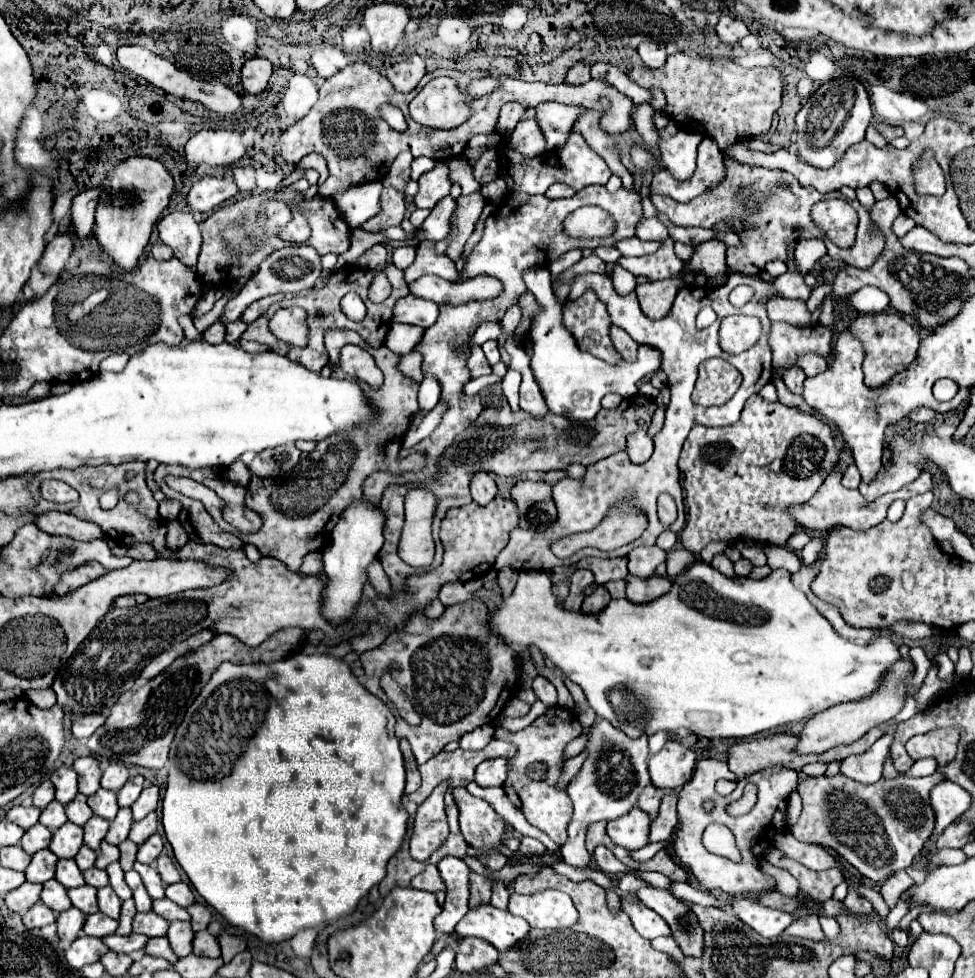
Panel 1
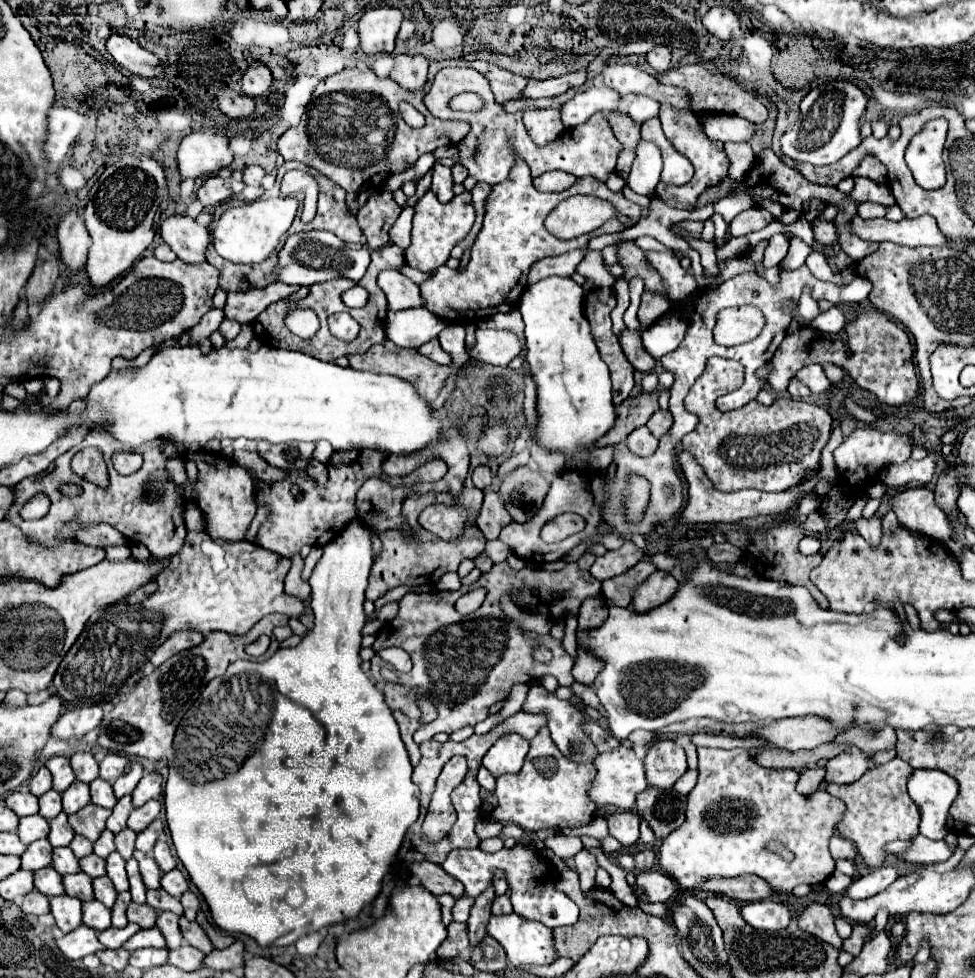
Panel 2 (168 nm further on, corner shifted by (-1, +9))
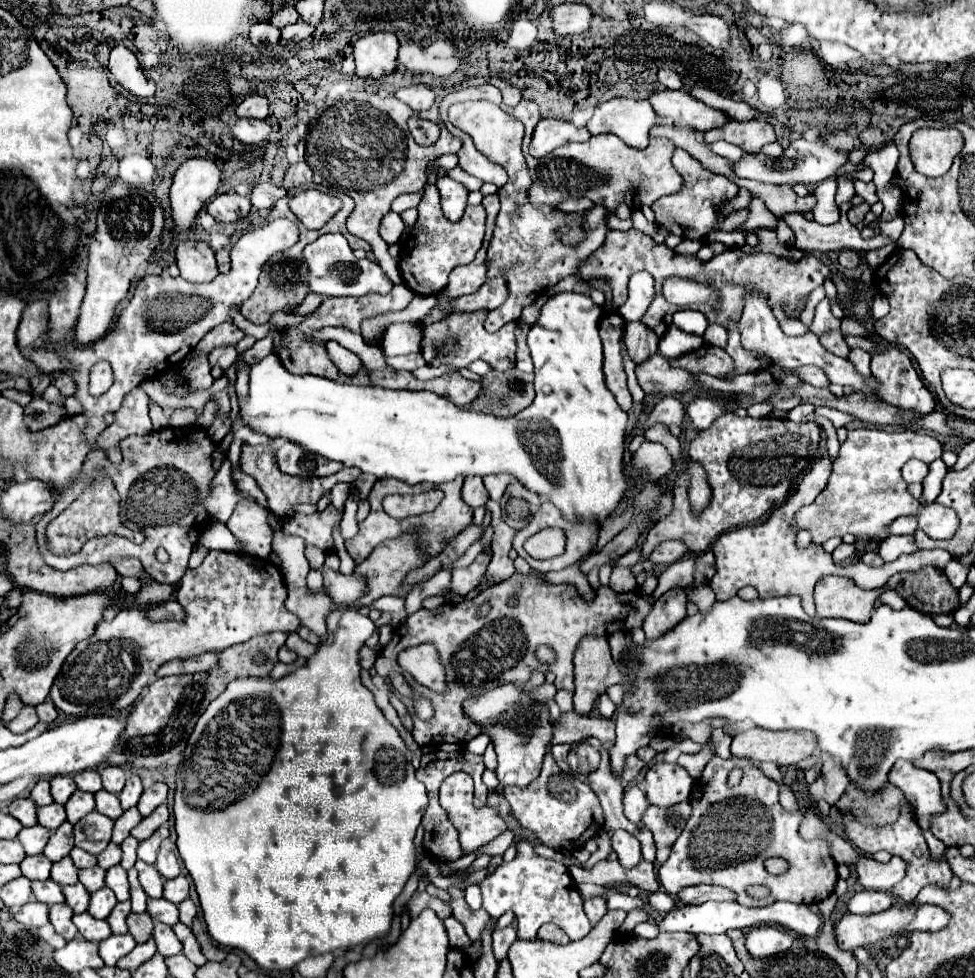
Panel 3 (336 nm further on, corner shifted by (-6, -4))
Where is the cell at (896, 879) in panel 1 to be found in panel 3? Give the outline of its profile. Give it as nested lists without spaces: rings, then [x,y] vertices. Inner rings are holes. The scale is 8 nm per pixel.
[[[862,890],[856,892],[850,902],[848,902],[848,912],[852,914],[876,914],[894,904],[892,894],[888,892],[878,892],[878,890]]]

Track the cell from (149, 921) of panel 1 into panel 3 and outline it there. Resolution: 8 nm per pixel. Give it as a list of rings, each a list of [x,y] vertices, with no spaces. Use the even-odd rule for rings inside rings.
[[[134,912],[128,914],[126,924],[128,924],[128,932],[134,936],[136,942],[146,942],[152,936],[154,922],[152,922],[148,912],[144,912],[144,914],[134,914]]]

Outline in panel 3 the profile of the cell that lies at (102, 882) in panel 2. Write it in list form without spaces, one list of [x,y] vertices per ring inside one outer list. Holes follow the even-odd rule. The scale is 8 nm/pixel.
[[[104,886],[104,888],[100,888],[98,892],[92,892],[88,912],[90,912],[94,918],[104,920],[104,918],[112,912],[112,908],[116,906],[116,902],[118,902],[118,900],[114,898],[114,892]]]

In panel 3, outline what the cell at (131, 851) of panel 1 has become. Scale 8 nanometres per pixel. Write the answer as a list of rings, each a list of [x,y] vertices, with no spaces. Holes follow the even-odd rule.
[[[128,836],[128,838],[120,844],[120,848],[122,848],[122,862],[120,862],[120,866],[124,866],[126,870],[130,870],[130,868],[134,866],[134,862],[136,862],[138,840],[132,838],[132,836]]]

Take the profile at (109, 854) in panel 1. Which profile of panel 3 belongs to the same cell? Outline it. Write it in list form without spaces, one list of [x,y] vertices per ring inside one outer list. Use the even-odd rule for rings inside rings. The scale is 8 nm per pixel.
[[[110,842],[110,844],[106,846],[106,850],[100,852],[96,858],[98,858],[98,866],[104,868],[104,870],[108,870],[108,868],[112,868],[114,864],[120,864],[122,850],[120,850],[120,846],[116,846],[116,844]]]

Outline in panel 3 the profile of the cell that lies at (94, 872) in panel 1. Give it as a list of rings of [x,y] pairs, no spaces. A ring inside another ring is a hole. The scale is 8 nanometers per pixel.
[[[92,866],[92,868],[80,870],[78,880],[84,884],[84,888],[88,892],[96,892],[104,886],[104,874],[106,874],[106,870],[102,870],[100,866]]]

